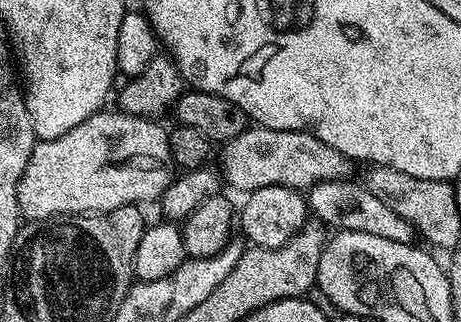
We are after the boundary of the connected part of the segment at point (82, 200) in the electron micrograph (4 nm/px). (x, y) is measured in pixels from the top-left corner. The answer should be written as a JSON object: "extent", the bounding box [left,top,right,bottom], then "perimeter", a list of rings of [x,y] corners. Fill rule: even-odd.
{"extent":[18,112,172,220],"perimeter":[[[99,112],[88,116],[88,120],[84,120],[84,124],[76,124],[76,128],[72,128],[72,132],[64,132],[64,136],[56,136],[52,140],[35,141],[34,151],[28,160],[28,168],[24,168],[24,176],[18,185],[18,206],[22,210],[23,219],[37,220],[39,218],[54,217],[57,213],[66,214],[97,214],[107,210],[115,210],[121,206],[133,206],[135,204],[143,204],[142,202],[150,202],[161,199],[162,193],[170,187],[172,181],[172,159],[170,157],[170,135],[167,127],[158,125],[157,121],[149,118],[137,118],[131,114],[123,114],[121,112],[113,112],[114,114],[106,114],[107,112]]]}

